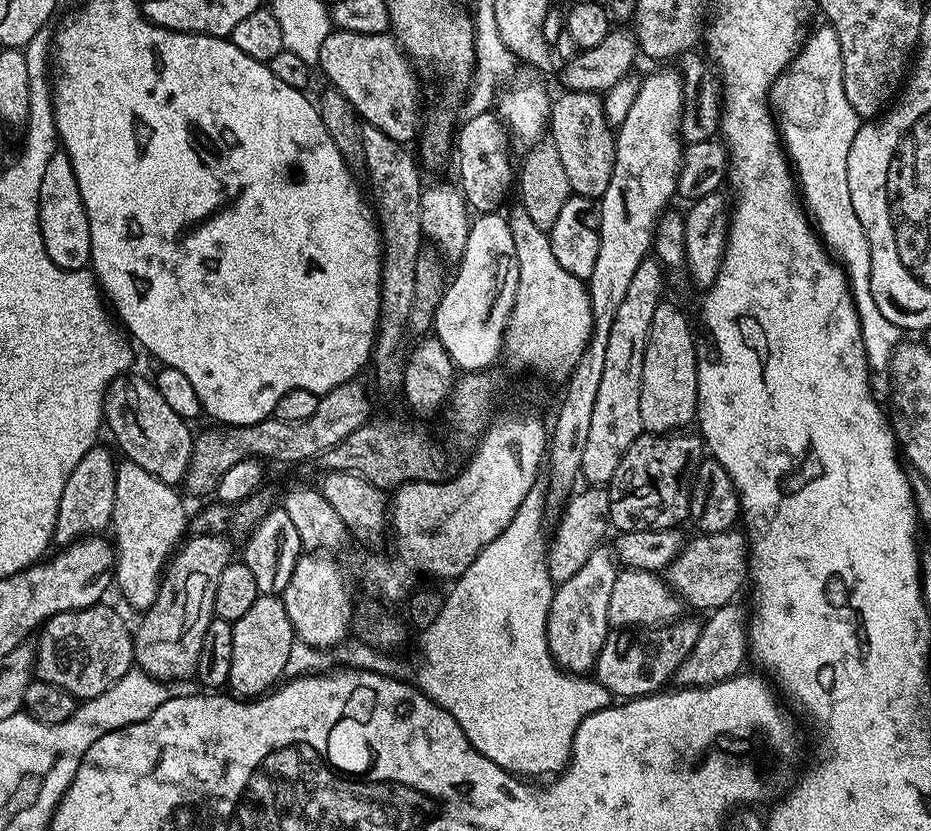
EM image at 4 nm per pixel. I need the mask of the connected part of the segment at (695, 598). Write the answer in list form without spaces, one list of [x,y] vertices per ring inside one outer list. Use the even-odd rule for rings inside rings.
[[[740,530],[696,534],[668,563],[666,583],[685,605],[711,610],[733,603],[748,576],[748,541]]]

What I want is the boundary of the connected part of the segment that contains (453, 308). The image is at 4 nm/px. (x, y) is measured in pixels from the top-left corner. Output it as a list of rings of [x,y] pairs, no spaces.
[[[480,214],[472,221],[472,228],[468,231],[468,241],[466,242],[466,250],[464,256],[458,261],[458,267],[460,268],[454,275],[447,281],[447,285],[444,289],[444,296],[441,299],[441,304],[437,308],[436,319],[434,325],[435,339],[440,340],[442,346],[450,354],[452,363],[456,365],[457,369],[464,372],[479,372],[481,370],[488,370],[493,367],[492,363],[496,360],[496,355],[501,355],[504,347],[504,331],[508,325],[508,319],[510,318],[510,310],[514,306],[514,294],[518,290],[518,254],[514,250],[514,237],[510,235],[510,226],[507,219],[500,214]]]

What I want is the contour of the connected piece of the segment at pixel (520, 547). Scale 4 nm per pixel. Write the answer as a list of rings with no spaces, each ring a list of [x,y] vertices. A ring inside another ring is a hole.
[[[534,490],[530,494],[526,494],[526,498],[522,502],[522,506],[518,506],[510,526],[506,526],[506,530],[502,530],[502,534],[498,534],[498,538],[494,538],[494,542],[485,546],[478,554],[478,558],[474,558],[474,562],[470,562],[470,566],[465,572],[456,577],[454,583],[449,587],[453,588],[449,590],[448,596],[446,592],[443,597],[438,618],[434,618],[434,622],[430,622],[430,626],[419,633],[420,665],[416,668],[416,680],[414,679],[415,687],[431,698],[432,703],[450,713],[458,722],[458,726],[462,728],[466,738],[474,746],[474,750],[478,750],[486,758],[490,758],[490,762],[494,762],[498,767],[506,769],[507,772],[519,774],[524,778],[540,778],[536,776],[542,775],[543,772],[559,773],[571,757],[572,739],[578,726],[587,716],[609,707],[610,704],[610,693],[597,680],[579,678],[577,675],[565,672],[564,669],[556,665],[550,654],[550,646],[546,638],[546,622],[548,621],[554,585],[552,579],[548,577],[546,540],[545,537],[543,540],[540,534],[540,527],[544,524],[544,512],[546,513],[545,493]]]

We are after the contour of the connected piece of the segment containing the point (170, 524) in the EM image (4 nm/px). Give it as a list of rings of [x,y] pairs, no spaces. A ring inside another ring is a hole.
[[[124,458],[117,463],[110,525],[110,532],[116,535],[114,584],[132,608],[146,610],[152,605],[160,589],[160,577],[189,531],[190,515],[176,491],[133,460]]]

